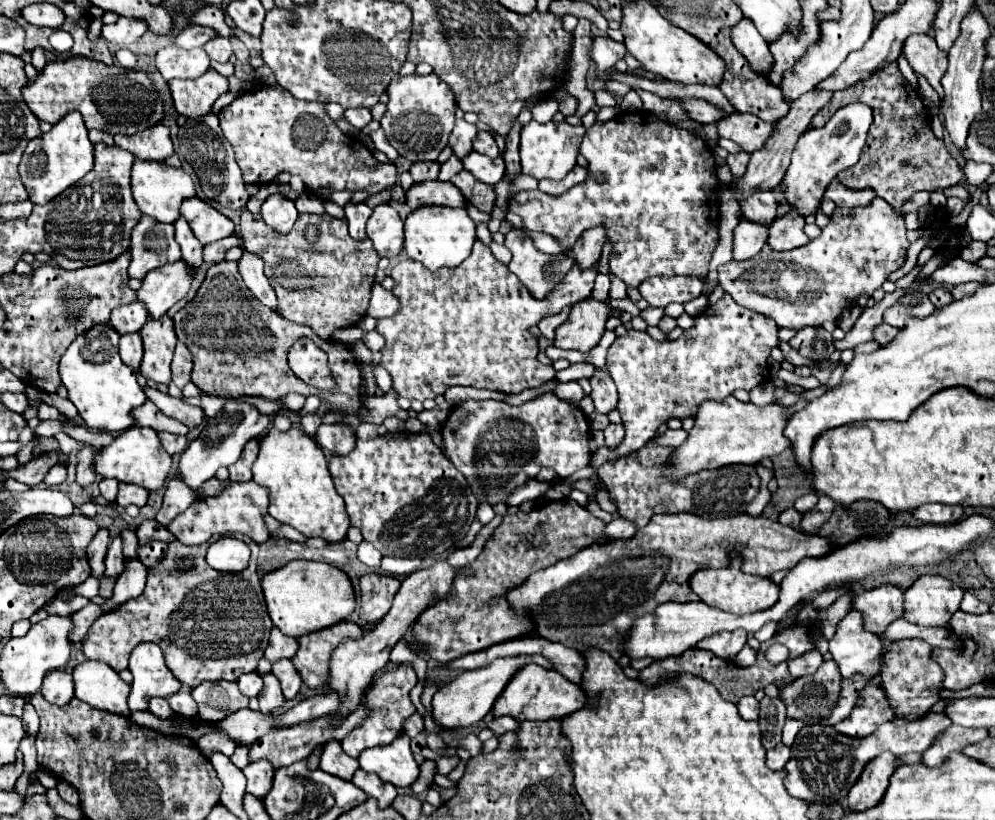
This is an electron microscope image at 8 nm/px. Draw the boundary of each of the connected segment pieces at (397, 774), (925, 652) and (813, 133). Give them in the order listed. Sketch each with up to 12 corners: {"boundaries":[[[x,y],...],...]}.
{"boundaries":[[[408,735],[368,749],[360,767],[394,787],[418,779]],[[922,639],[888,647],[880,687],[896,717],[940,701],[942,669]],[[870,107],[838,109],[802,133],[782,181],[802,217],[830,181],[858,163]]]}

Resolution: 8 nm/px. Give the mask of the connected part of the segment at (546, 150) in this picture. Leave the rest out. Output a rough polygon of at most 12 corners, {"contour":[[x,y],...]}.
{"contour":[[584,125],[522,127],[522,171],[564,179],[576,165]]}

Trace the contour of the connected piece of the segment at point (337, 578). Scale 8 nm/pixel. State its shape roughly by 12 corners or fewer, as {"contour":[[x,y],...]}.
{"contour":[[290,561],[262,577],[272,623],[300,637],[356,609],[346,573]]}

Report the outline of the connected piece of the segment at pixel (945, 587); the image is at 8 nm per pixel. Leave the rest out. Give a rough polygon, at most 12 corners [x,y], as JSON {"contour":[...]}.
{"contour":[[924,575],[904,593],[904,619],[946,627],[964,591]]}

